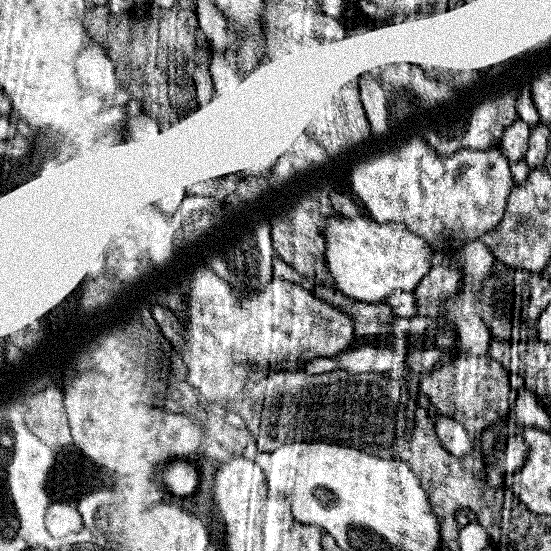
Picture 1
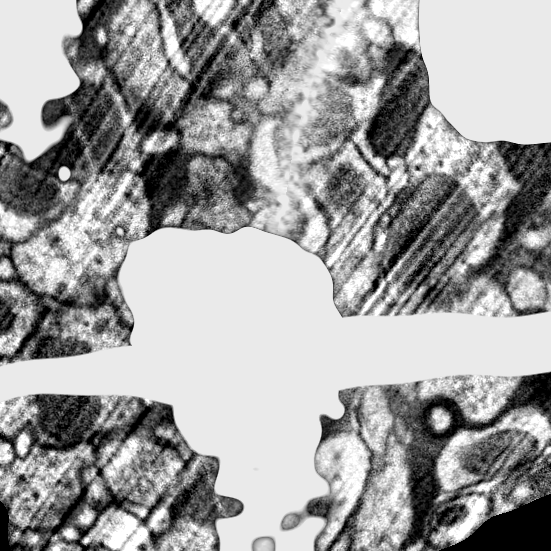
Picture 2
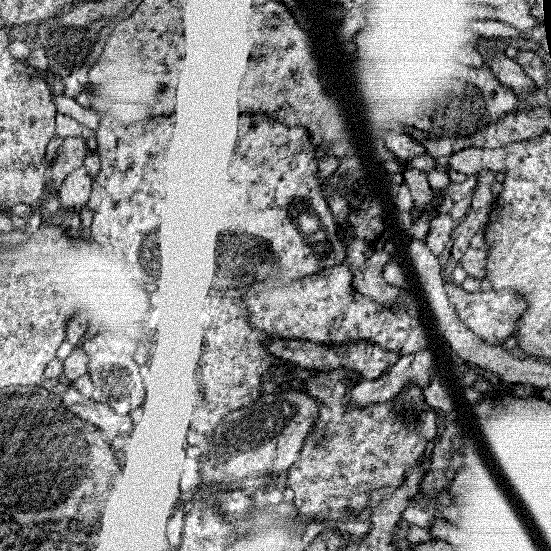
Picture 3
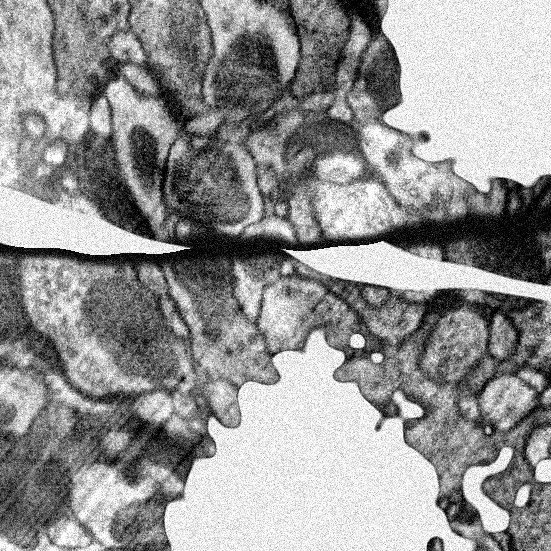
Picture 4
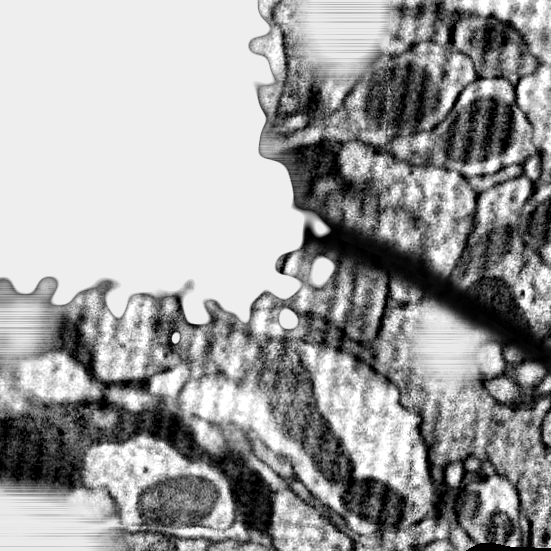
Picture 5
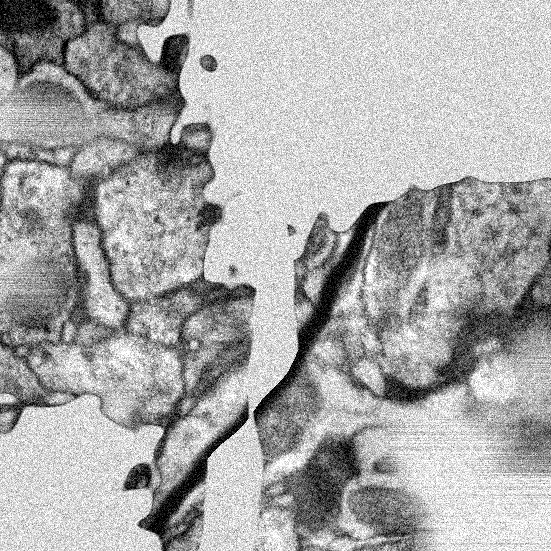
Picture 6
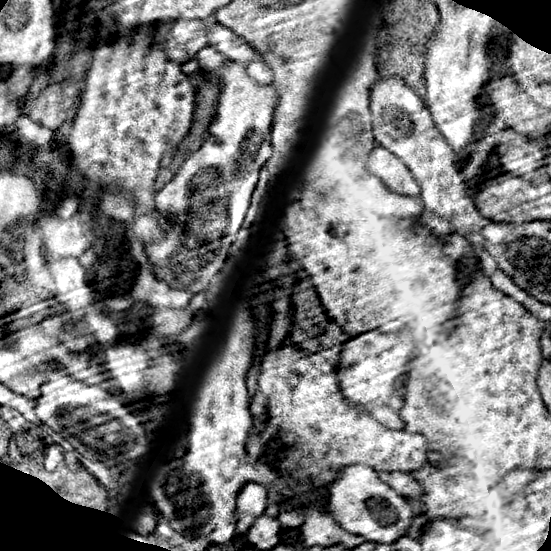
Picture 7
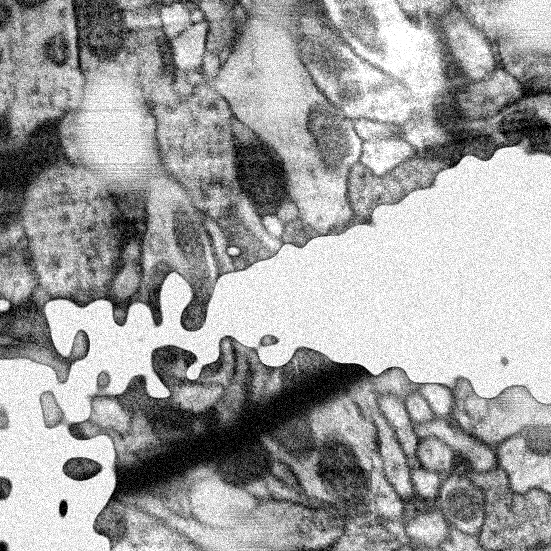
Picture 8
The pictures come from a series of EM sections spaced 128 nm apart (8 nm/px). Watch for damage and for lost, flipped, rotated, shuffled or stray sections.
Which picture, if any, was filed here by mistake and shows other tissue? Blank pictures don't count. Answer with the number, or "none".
3

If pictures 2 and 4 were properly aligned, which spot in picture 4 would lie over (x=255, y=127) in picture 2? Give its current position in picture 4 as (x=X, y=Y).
(x=239, y=143)

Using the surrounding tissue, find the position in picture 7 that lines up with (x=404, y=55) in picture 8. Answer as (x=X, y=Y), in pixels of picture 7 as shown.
(x=470, y=127)

